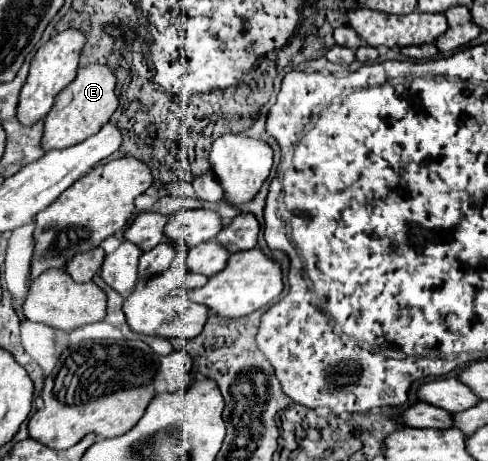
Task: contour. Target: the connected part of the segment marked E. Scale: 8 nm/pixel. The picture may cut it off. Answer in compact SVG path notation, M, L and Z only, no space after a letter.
M90 63L86 67L80 67L76 79L58 93L52 111L44 119L46 123L42 137L44 149L46 151L62 149L98 133L100 127L112 117L112 113L118 107L118 97L114 93L114 87L116 87L116 77L110 67L100 63Z

